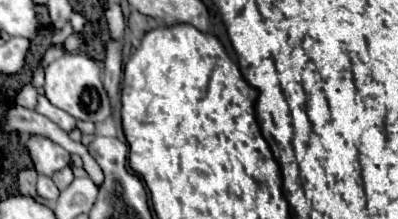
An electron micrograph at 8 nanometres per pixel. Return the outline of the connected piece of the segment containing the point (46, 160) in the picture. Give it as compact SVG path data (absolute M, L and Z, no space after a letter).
M30 135L25 146L38 175L56 173L58 169L62 169L70 163L70 153L66 149L62 149L58 143L50 141L48 137Z

